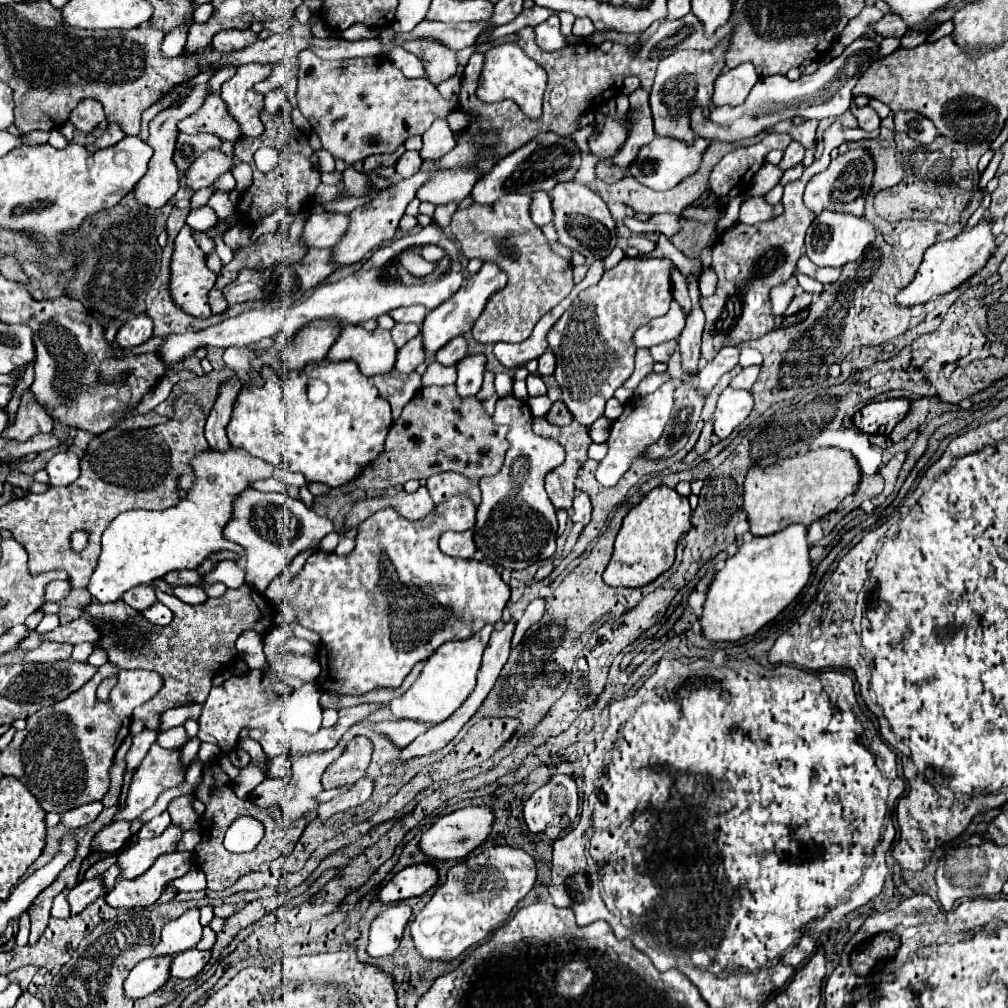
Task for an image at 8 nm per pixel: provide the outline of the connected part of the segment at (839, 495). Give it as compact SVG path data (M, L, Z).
M820 447L812 449L802 457L788 457L788 459L778 459L774 465L768 467L750 467L750 473L746 473L744 479L744 513L750 523L750 533L752 535L770 535L776 533L790 523L804 523L810 525L812 521L828 515L830 511L836 509L836 505L848 497L854 491L854 485L860 481L860 469L850 451L842 451L838 447Z

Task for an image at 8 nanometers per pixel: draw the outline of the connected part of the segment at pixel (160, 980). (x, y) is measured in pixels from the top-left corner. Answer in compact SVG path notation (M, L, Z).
M148 957L140 961L124 981L126 995L132 999L146 997L160 989L170 979L170 959L172 957Z

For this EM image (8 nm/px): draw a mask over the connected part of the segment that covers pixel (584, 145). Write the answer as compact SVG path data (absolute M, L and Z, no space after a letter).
M588 125L583 129L576 131L576 133L573 133L569 137L571 139L574 139L575 142L577 142L577 145L581 152L590 153L588 146L588 137L592 133L592 131L593 131L593 127L591 125Z

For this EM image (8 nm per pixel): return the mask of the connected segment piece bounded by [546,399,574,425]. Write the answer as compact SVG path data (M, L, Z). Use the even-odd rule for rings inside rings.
M558 399L554 405L552 405L552 409L548 411L548 415L546 415L548 419L550 419L550 423L554 423L554 425L568 425L574 417L570 417L570 411L568 411L568 407Z

